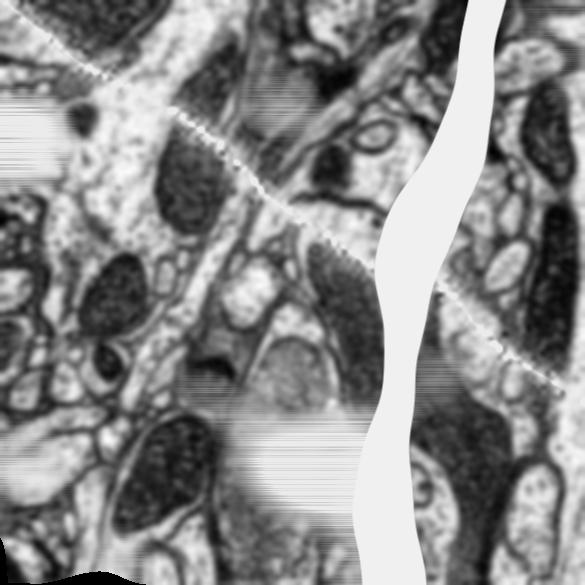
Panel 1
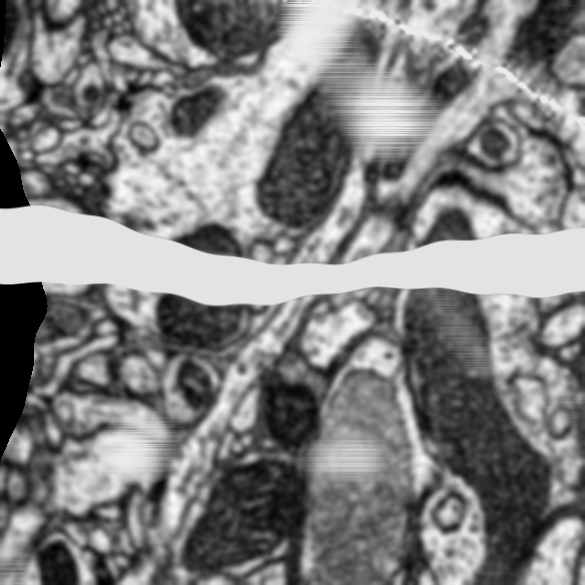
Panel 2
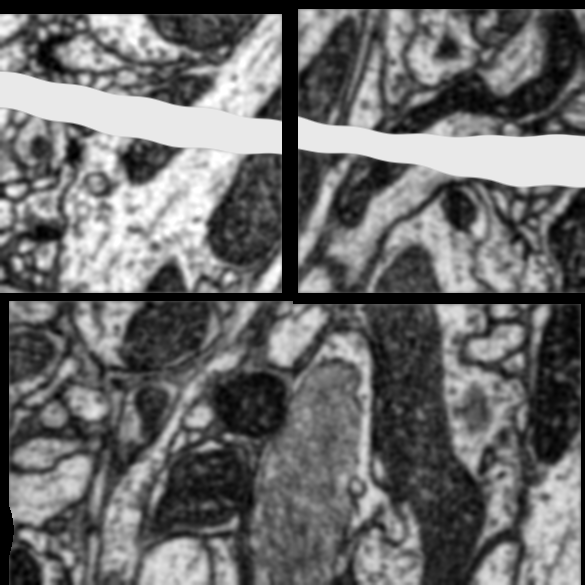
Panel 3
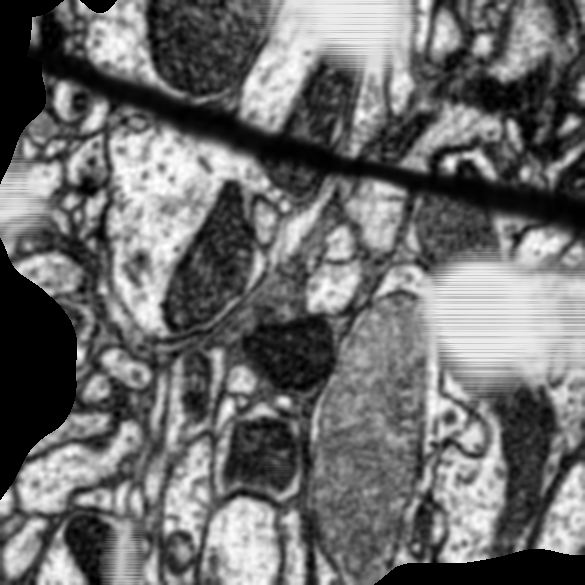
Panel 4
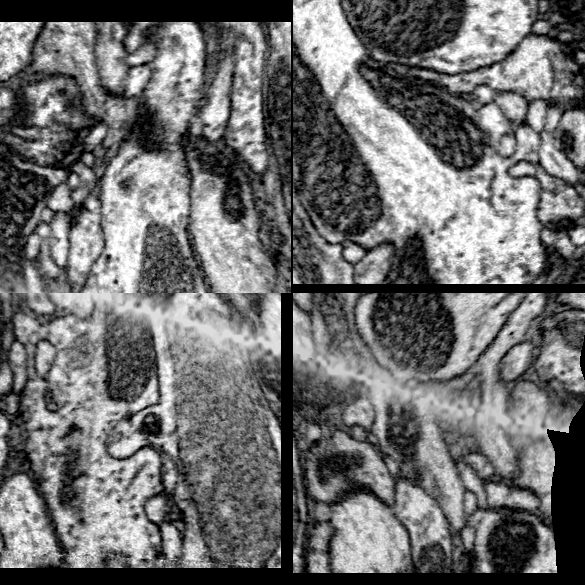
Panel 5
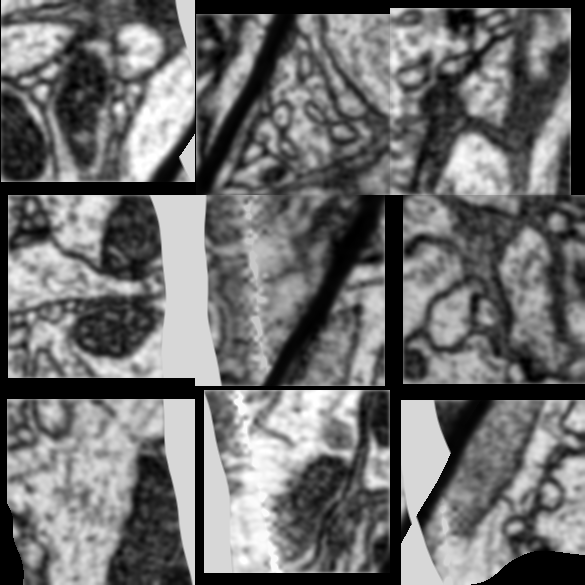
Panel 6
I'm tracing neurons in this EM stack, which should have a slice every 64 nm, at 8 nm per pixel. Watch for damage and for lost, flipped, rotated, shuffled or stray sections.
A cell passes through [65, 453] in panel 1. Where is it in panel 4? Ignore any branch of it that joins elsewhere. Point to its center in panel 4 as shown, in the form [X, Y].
[45, 485]

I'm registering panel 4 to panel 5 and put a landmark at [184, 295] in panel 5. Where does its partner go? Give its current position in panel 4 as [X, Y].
[422, 273]

